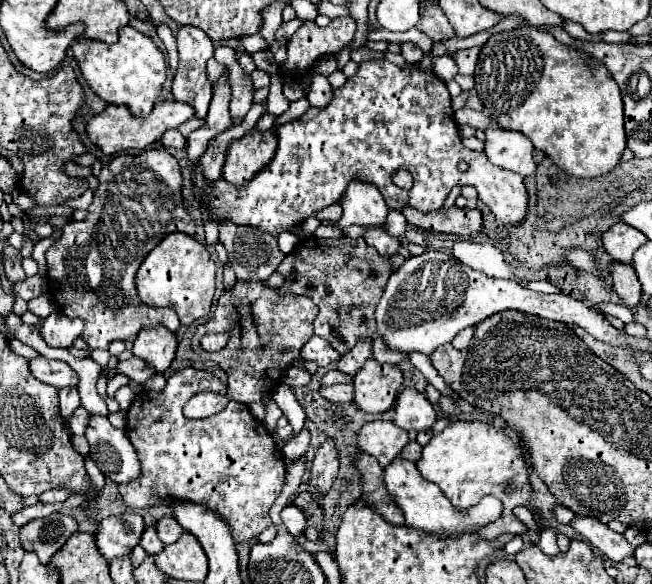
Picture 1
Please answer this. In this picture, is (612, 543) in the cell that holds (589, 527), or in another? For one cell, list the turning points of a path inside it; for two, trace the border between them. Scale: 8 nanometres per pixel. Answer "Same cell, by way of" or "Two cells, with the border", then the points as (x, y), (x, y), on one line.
Same cell, by way of (598, 541)

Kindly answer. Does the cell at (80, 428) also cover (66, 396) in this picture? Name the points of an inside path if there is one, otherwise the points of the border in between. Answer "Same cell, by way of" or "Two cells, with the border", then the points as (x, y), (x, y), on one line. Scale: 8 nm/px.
Two cells, with the border (67, 423), (67, 421), (74, 415), (74, 412), (81, 405)

